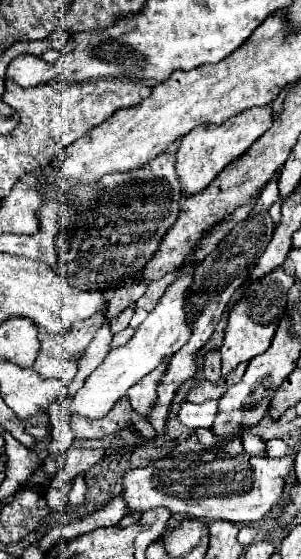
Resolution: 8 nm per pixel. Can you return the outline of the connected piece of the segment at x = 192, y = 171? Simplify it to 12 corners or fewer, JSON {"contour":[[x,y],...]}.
{"contour":[[249,108],[183,136],[177,174],[191,196],[273,124]]}

